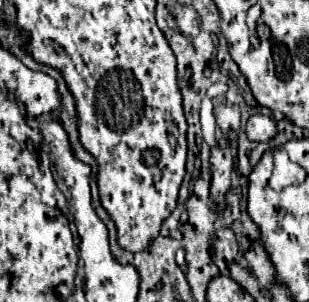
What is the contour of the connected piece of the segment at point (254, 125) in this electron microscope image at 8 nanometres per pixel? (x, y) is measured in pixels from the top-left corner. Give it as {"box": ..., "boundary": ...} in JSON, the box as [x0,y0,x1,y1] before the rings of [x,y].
{"box":[246,115,276,141],"boundary":[[[252,115],[246,123],[246,135],[250,141],[270,141],[276,135],[276,123],[264,115]]]}

